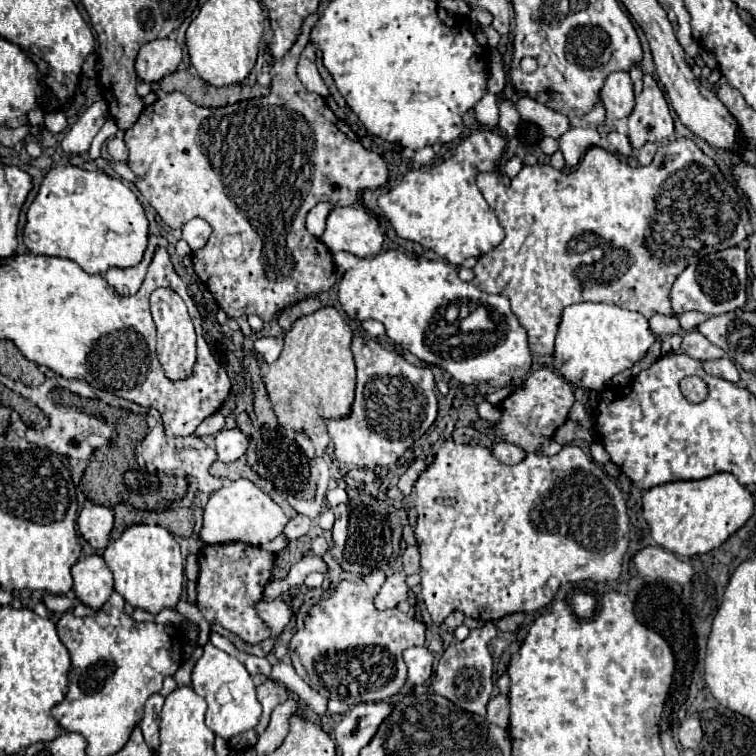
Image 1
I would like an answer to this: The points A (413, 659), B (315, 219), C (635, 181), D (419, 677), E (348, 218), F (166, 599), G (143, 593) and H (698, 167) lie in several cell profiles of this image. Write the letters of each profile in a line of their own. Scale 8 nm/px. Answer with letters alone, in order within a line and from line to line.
A D
B
C H
E
F G

